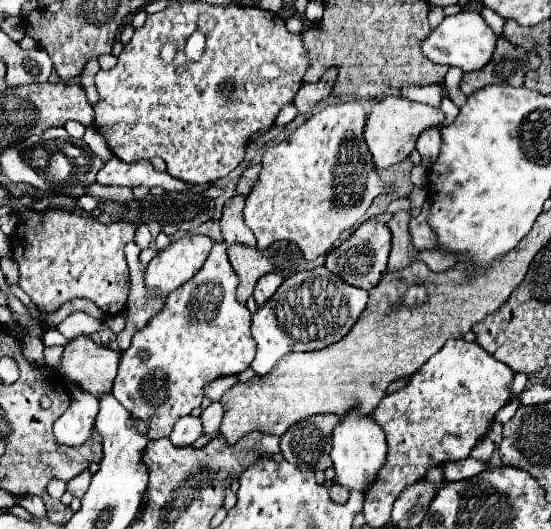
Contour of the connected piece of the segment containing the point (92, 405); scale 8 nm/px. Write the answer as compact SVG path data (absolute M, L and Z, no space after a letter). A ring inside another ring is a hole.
M69 386L69 390L71 390L71 406L55 422L53 434L59 444L79 446L85 444L93 434L93 424L95 424L99 404L95 396L91 394L83 396L83 392L77 390L77 386Z

